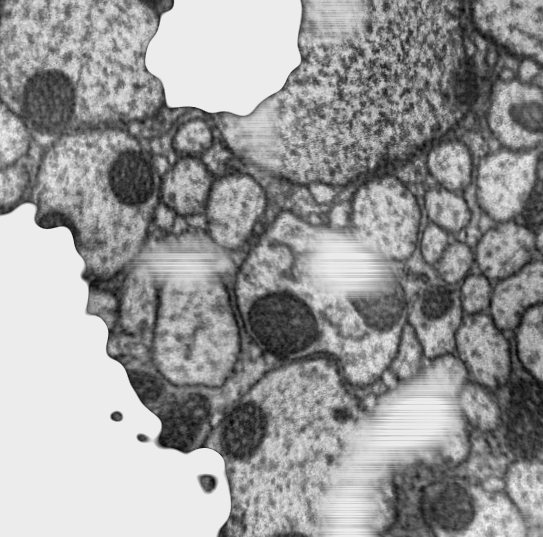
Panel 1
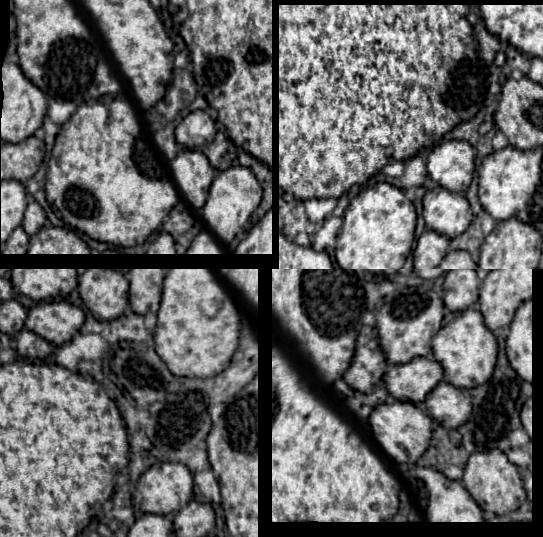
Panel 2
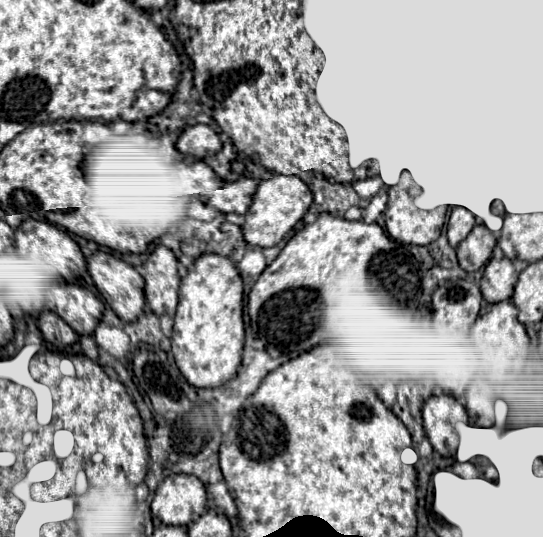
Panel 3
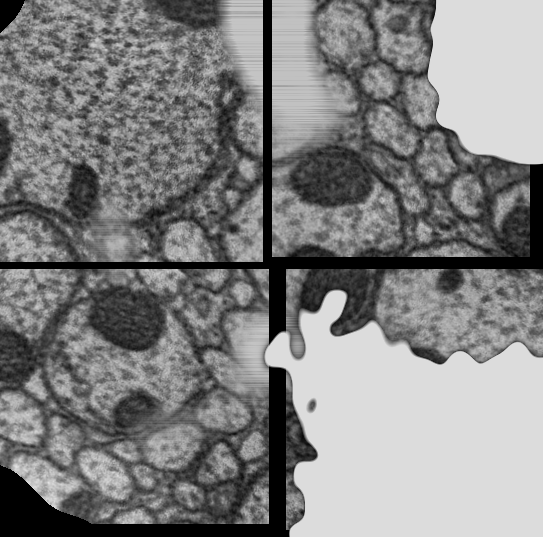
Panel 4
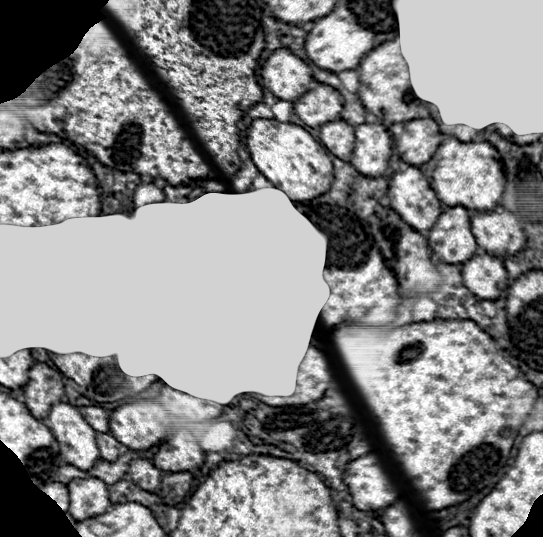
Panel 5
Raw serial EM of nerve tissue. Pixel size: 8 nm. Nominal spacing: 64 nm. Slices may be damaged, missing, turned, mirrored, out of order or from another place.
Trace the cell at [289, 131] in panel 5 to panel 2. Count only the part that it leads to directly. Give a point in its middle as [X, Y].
[375, 237]

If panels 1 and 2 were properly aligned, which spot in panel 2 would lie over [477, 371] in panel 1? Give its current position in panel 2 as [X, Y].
[454, 373]

